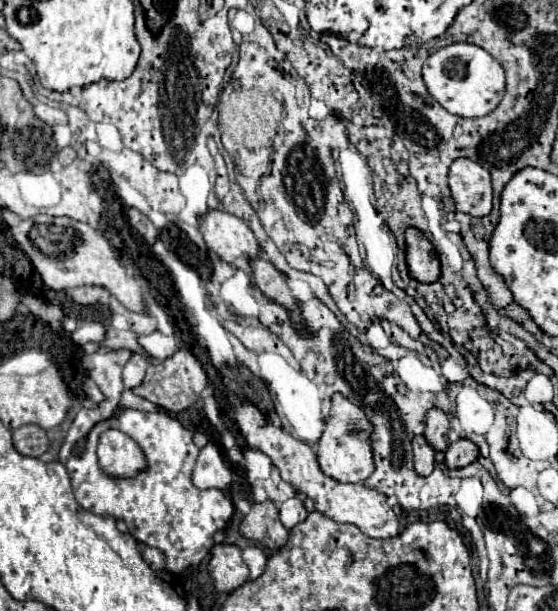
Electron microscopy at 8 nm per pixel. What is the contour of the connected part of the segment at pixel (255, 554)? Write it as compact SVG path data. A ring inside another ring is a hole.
M256 545L246 547L246 549L242 551L242 559L244 559L246 565L250 567L250 579L258 579L258 577L264 573L268 557L266 557L266 553L264 553L260 547L256 547Z

